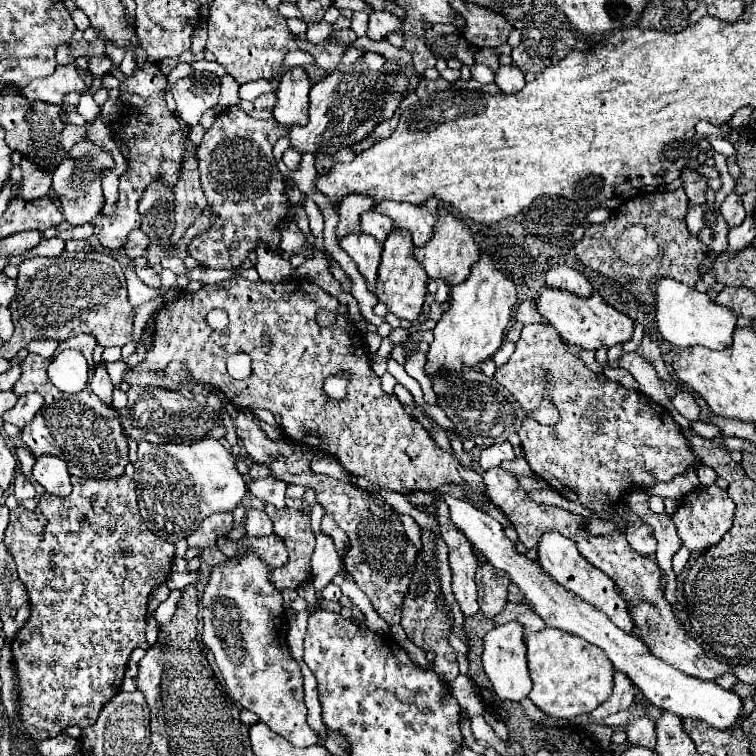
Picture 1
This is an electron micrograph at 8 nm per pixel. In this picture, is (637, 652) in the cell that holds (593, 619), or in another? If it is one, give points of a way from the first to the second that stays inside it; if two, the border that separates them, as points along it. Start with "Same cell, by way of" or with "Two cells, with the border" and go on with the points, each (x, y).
Same cell, by way of (617, 635)

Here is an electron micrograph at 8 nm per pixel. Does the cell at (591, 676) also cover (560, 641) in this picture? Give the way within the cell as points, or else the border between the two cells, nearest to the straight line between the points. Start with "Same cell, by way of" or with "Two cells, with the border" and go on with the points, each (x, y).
Same cell, by way of (566, 654)

